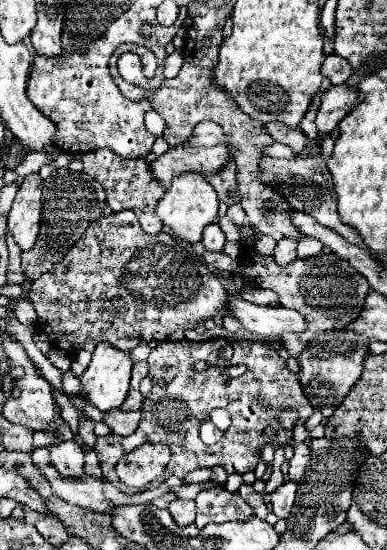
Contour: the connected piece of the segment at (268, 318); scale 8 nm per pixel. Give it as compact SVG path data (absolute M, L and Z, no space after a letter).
M231 295L231 315L237 317L247 331L261 335L263 339L271 339L273 335L283 337L287 333L301 335L309 325L307 319L293 309L263 307L235 295Z

